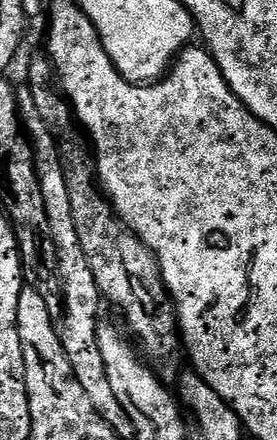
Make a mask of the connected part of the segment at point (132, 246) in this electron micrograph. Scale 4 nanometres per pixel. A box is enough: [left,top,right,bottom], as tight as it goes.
[26,52,181,359]

